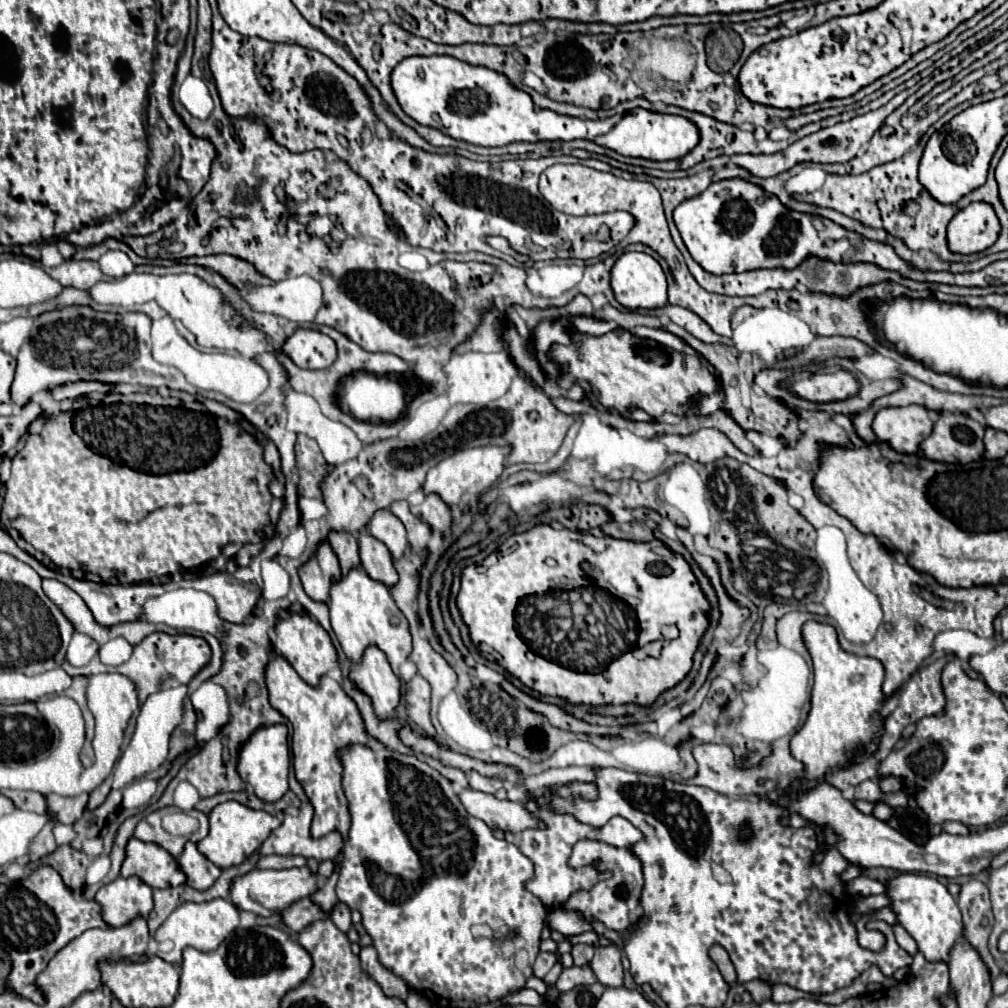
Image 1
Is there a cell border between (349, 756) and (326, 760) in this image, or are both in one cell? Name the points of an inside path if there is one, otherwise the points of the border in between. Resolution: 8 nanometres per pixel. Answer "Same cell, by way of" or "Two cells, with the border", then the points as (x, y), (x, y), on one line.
Two cells, with the border (350, 812), (348, 800), (342, 787), (343, 769), (337, 752), (348, 745), (356, 743), (367, 744), (370, 742)

